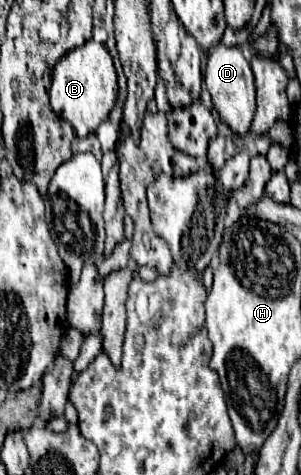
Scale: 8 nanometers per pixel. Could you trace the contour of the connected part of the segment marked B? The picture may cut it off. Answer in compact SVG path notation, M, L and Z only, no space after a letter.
M90 39L86 41L86 45L72 49L56 63L50 87L50 105L54 113L68 121L74 127L76 135L82 139L88 133L96 131L98 125L108 117L116 101L116 91L116 69L108 49Z

